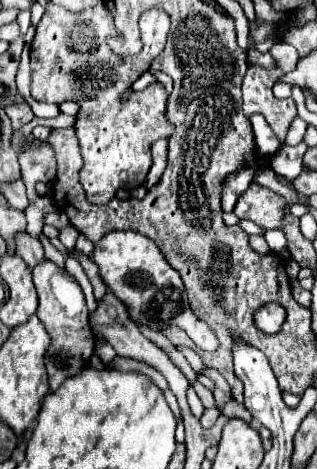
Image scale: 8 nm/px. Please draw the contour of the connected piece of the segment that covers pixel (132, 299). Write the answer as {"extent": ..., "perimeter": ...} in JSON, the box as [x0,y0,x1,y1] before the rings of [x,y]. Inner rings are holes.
{"extent":[92,231,218,353],"perimeter":[[[110,231],[94,245],[92,261],[98,265],[98,275],[106,283],[108,291],[124,303],[126,313],[134,323],[146,325],[154,331],[176,325],[184,329],[202,351],[212,353],[218,349],[218,337],[192,313],[180,275],[166,263],[154,241],[148,241],[136,231]]]}

